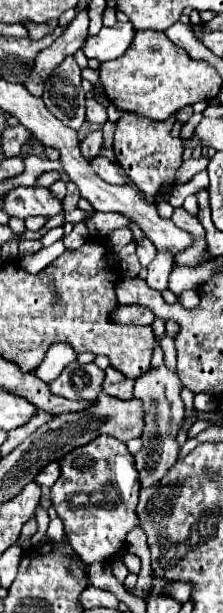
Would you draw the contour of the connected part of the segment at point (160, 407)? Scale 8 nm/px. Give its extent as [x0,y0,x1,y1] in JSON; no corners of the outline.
[133,365,185,489]

